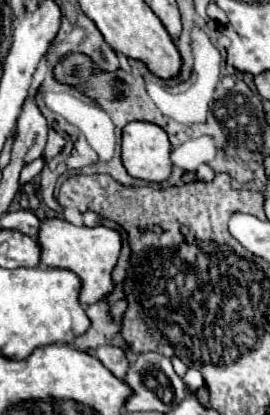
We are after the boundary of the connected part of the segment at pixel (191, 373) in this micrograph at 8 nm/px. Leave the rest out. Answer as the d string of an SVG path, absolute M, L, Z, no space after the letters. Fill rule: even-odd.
M189 369L189 371L185 373L183 381L185 381L185 385L187 385L187 389L189 389L191 393L197 393L197 389L203 387L203 377L201 377L201 373L199 373L197 369Z

